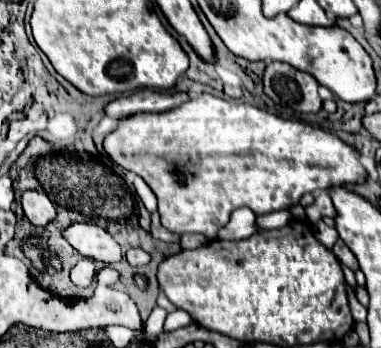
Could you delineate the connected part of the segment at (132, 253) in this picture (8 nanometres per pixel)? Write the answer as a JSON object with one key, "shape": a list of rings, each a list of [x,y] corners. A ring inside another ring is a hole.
{"shape":[[[130,249],[126,253],[126,259],[130,265],[146,265],[148,263],[148,253],[142,249]]]}

